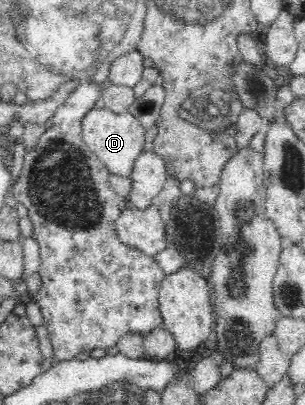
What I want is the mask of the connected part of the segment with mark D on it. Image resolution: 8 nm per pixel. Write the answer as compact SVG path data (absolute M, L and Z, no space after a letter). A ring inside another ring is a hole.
M92 107L81 119L82 137L95 157L110 173L130 177L133 163L144 149L146 129L139 119L128 111L114 112L106 107Z

